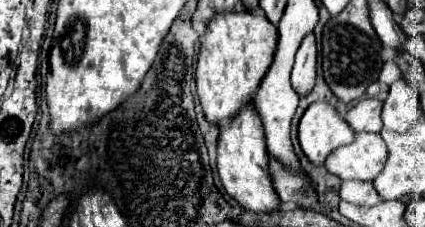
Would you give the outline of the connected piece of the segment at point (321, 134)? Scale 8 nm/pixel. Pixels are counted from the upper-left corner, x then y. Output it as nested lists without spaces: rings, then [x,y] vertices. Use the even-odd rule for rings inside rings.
[[[312,103],[300,119],[298,139],[310,163],[324,165],[336,147],[352,143],[354,131],[328,103]]]

